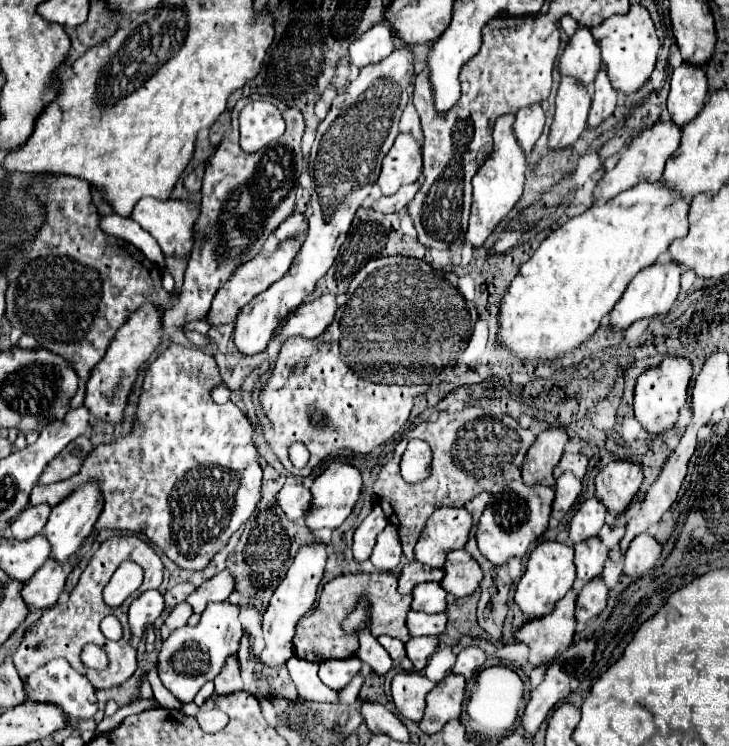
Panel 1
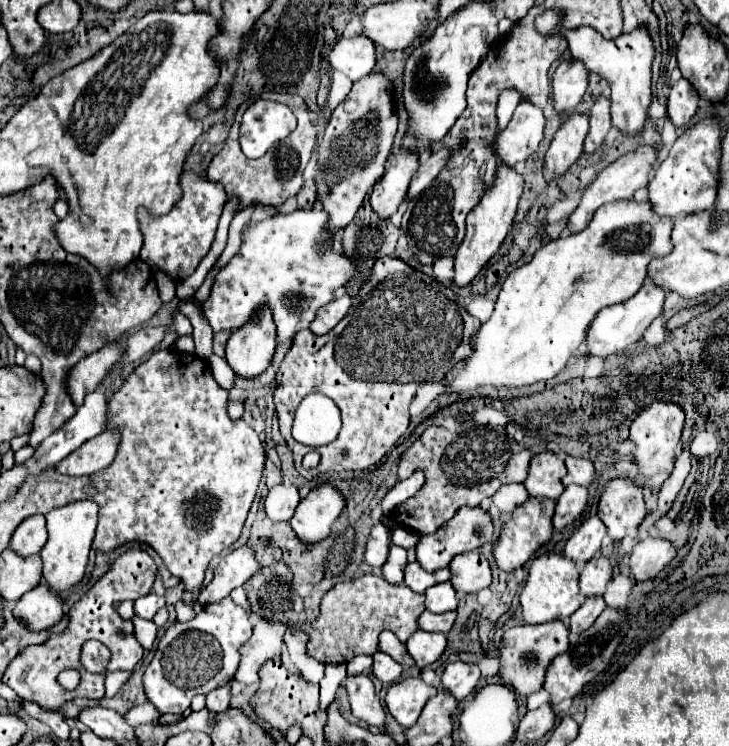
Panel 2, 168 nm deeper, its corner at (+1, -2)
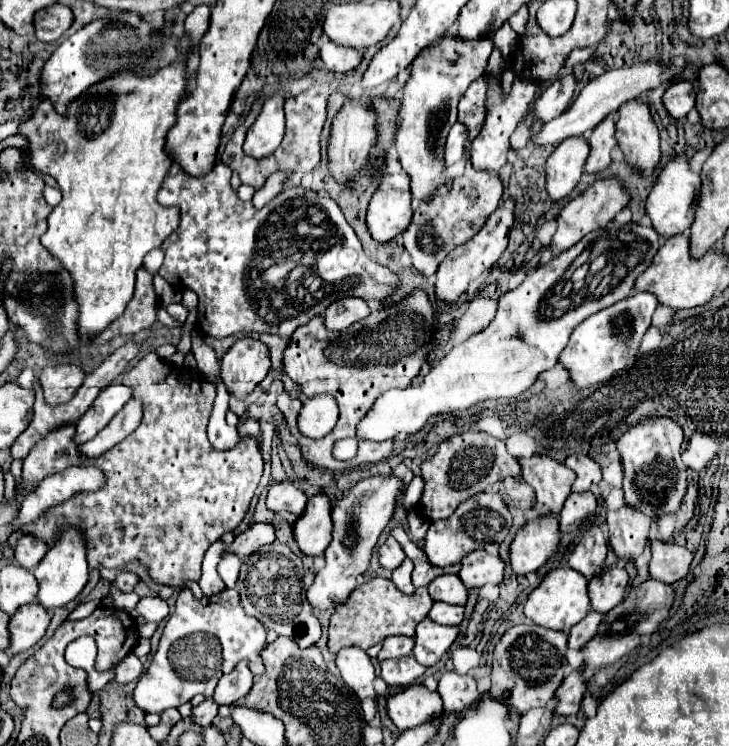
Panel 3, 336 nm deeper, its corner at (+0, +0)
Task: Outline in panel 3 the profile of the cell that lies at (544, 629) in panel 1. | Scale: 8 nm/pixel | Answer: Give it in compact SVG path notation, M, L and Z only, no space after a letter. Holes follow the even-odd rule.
M534 623L510 627L494 649L490 695L504 701L520 715L524 715L532 707L546 707L568 671L566 643L568 633L564 631L550 631Z

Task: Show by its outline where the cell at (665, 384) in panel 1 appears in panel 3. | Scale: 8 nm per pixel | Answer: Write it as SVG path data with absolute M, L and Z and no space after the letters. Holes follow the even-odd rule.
M668 417L644 419L618 439L620 461L624 467L624 501L628 507L656 519L662 513L676 513L686 495L686 467L680 459L682 429Z

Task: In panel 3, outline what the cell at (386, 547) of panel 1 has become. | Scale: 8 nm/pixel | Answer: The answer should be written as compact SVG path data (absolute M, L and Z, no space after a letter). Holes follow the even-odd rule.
M406 559L406 563L402 563L402 567L398 567L398 569L392 571L392 581L394 581L394 585L396 585L402 593L406 593L406 595L412 595L412 593L416 591L416 587L412 585L410 573L412 573L412 563L410 563L410 559Z

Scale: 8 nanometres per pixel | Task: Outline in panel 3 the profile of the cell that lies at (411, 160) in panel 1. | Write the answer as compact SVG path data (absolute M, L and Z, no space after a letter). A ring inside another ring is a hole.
M404 171L384 173L368 207L368 231L372 239L388 243L396 239L412 219L410 179Z

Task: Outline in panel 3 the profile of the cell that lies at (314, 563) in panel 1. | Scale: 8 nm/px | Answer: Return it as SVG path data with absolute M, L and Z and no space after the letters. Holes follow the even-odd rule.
M240 663L230 675L224 675L212 695L214 703L218 705L232 705L238 699L246 697L248 691L252 689L252 675L246 667L246 663Z

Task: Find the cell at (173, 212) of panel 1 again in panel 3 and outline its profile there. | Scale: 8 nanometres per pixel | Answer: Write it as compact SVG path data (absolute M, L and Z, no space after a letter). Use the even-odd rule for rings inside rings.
M222 161L216 163L204 177L190 177L174 165L158 189L160 205L176 205L180 209L178 229L162 243L166 261L158 275L170 285L190 289L198 295L200 333L216 339L224 339L234 333L274 333L290 341L290 335L298 325L324 315L328 305L342 297L362 297L366 301L386 301L392 297L398 287L398 277L388 267L364 255L360 239L344 219L334 199L320 197L316 191L296 185L284 189L262 209L254 209L250 201L240 201L236 197L230 187L230 175L232 169ZM336 221L340 221L340 225ZM284 259L296 261L294 271L276 283L266 283L262 273L272 265L272 261L282 263ZM352 277L358 277L356 285L350 285Z

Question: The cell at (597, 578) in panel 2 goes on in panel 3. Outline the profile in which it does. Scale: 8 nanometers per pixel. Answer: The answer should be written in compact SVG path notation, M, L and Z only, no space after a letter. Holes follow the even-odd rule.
M610 567L608 571L596 575L588 583L592 609L598 611L600 615L606 615L626 597L626 587L628 587L628 573L620 567Z

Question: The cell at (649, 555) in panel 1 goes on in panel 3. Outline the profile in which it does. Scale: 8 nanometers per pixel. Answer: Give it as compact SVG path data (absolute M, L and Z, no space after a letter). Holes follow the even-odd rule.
M652 543L652 561L650 561L650 577L662 583L676 583L684 579L690 571L694 553L686 547L674 543Z

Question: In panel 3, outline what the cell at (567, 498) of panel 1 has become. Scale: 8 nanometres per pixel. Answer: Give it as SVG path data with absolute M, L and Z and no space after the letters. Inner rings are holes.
M572 493L564 509L560 513L560 531L562 533L572 533L576 531L584 521L594 519L596 513L596 497L594 493Z

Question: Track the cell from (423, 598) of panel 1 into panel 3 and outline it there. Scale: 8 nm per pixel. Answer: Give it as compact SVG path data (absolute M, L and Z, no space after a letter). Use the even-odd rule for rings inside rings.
M440 575L430 585L428 591L434 601L446 601L446 603L458 603L466 605L468 601L468 589L460 581L458 575Z

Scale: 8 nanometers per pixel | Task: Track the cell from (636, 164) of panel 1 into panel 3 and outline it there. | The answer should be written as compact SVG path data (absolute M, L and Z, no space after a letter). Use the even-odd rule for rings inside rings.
M604 179L604 181L596 181L592 187L588 187L582 195L578 195L576 199L572 199L558 215L558 229L552 237L550 249L552 249L552 257L560 255L562 251L570 249L572 245L576 245L584 235L588 235L594 229L604 229L618 211L622 211L628 205L628 191L620 185L620 181L616 179Z

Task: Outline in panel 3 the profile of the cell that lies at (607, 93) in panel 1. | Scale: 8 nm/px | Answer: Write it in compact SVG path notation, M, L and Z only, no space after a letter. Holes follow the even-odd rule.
M612 117L604 119L590 135L590 155L586 159L586 173L600 173L612 163L612 149L618 145Z

